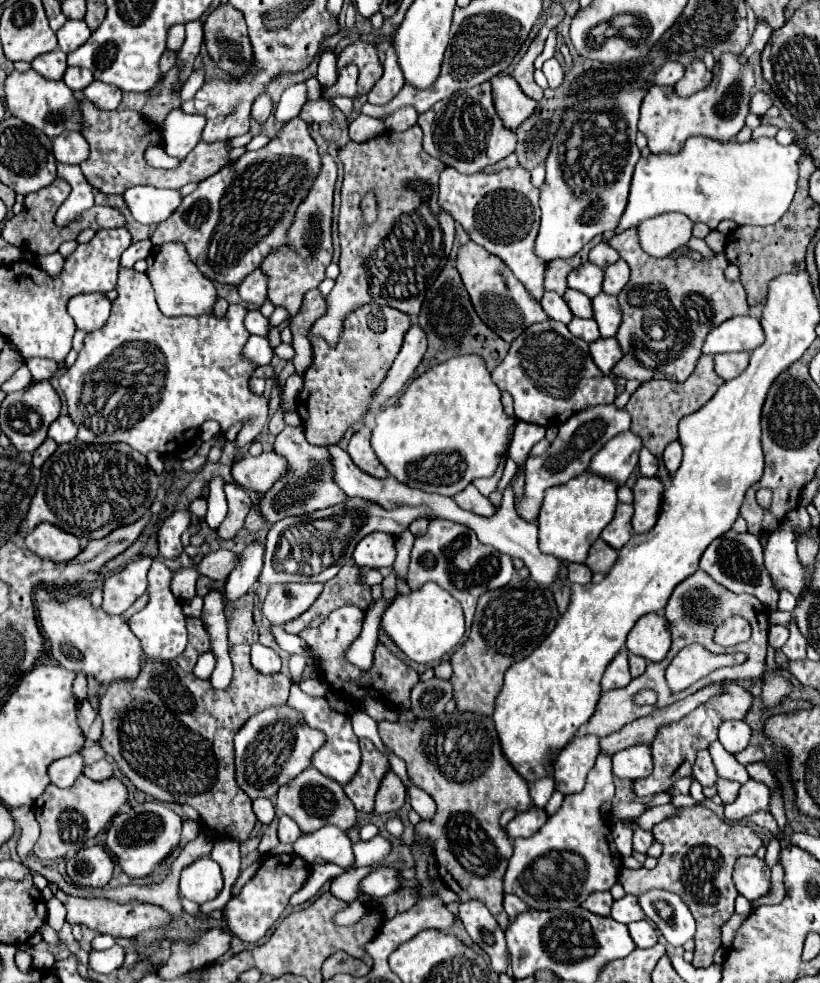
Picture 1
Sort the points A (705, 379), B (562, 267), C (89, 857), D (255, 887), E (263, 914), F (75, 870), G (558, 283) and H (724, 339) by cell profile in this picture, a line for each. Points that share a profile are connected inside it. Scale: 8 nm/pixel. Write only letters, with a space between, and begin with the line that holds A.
A
B G
C F
D E
H

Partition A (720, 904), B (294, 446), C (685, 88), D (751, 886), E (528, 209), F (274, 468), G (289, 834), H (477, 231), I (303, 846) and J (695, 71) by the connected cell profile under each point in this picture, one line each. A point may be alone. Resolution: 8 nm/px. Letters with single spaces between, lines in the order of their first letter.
A
B
C J
D
E H
F
G
I

